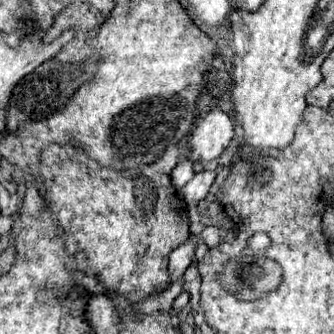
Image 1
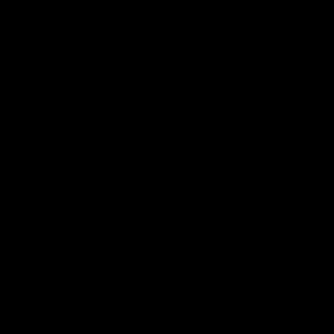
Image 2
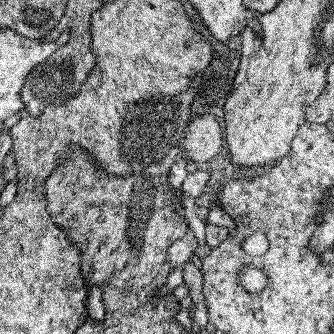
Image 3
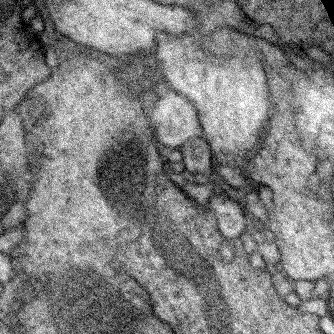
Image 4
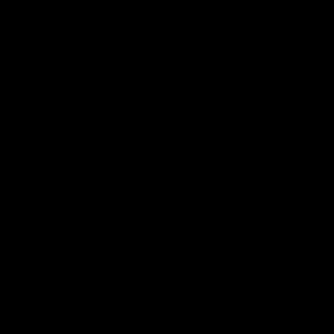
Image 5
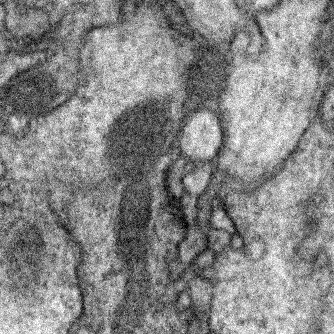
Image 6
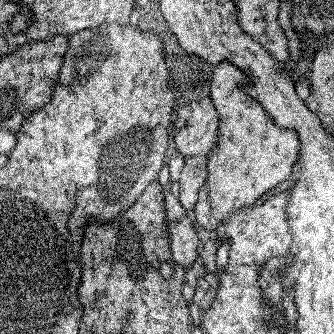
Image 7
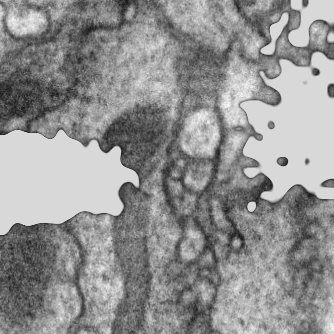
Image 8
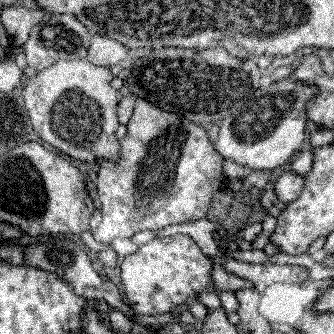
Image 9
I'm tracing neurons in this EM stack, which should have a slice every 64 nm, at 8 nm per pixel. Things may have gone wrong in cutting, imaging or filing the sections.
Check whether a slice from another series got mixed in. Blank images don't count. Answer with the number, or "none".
9

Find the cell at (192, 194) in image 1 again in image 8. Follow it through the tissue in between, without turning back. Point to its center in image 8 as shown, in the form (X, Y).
(199, 175)

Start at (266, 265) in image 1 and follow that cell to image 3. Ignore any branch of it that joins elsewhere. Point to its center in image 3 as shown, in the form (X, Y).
(253, 279)

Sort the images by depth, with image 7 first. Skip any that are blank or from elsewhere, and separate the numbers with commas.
7, 4, 8, 6, 3, 1

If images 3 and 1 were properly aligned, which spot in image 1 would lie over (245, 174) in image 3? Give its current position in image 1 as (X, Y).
(251, 168)

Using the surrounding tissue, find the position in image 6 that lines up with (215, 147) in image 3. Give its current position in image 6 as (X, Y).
(216, 147)

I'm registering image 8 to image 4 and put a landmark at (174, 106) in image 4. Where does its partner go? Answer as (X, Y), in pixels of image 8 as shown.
(206, 119)

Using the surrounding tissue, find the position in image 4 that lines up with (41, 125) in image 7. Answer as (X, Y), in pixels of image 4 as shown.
(37, 199)

